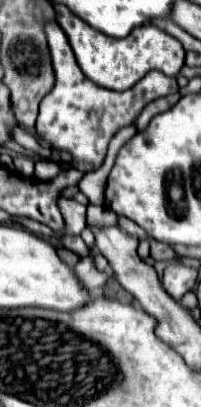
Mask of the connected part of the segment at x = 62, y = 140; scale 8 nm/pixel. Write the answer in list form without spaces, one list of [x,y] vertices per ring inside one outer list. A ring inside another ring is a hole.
[[[47,22],[45,32],[47,32],[53,68],[55,68],[55,86],[41,100],[39,116],[37,116],[37,124],[35,124],[37,134],[41,140],[49,142],[53,148],[71,152],[71,156],[75,158],[77,170],[81,170],[81,172],[97,170],[103,164],[107,144],[115,136],[115,132],[119,128],[135,122],[135,118],[141,114],[141,110],[149,102],[177,92],[179,90],[177,80],[169,78],[161,72],[149,72],[141,82],[137,82],[137,86],[133,86],[125,92],[101,88],[81,72],[61,26],[57,22]]]

